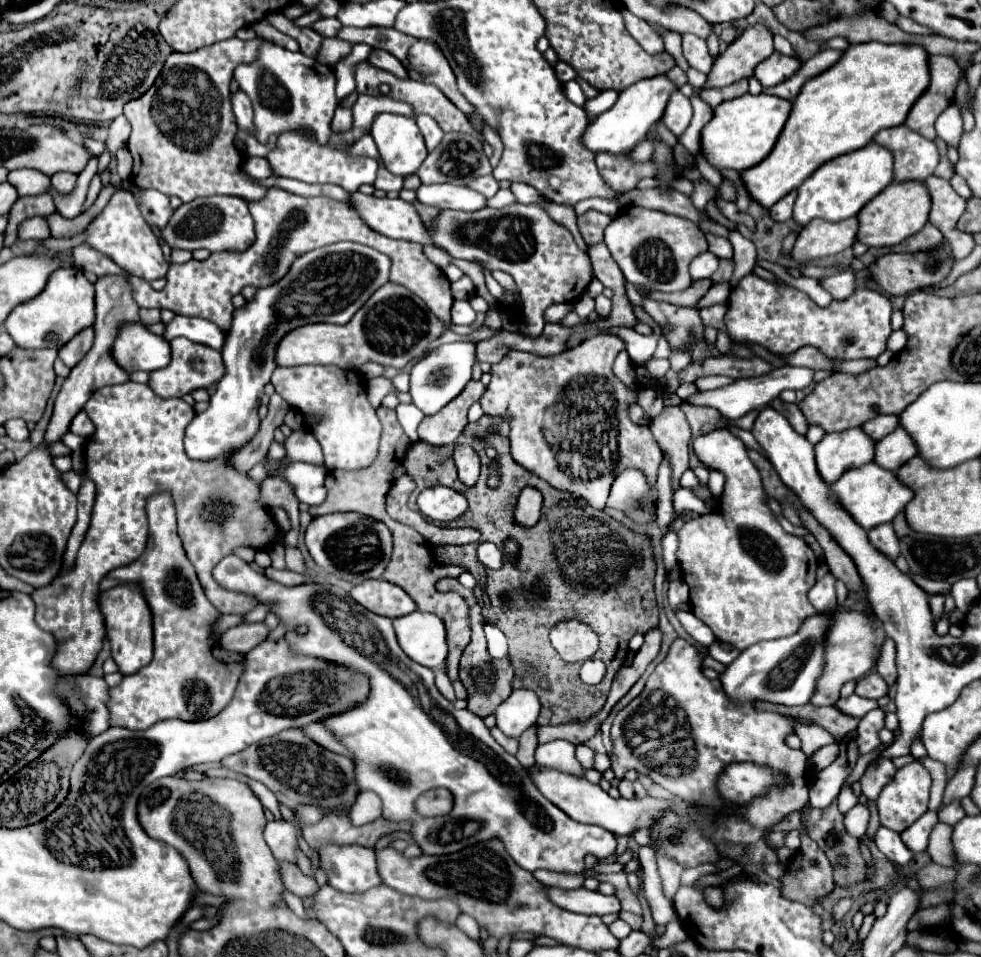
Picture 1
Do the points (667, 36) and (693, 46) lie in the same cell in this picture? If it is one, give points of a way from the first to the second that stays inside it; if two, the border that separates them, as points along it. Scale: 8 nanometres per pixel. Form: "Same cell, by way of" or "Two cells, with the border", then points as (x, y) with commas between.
Two cells, with the border (681, 34), (681, 46), (683, 49), (684, 57), (686, 58), (686, 61), (689, 63), (689, 67)

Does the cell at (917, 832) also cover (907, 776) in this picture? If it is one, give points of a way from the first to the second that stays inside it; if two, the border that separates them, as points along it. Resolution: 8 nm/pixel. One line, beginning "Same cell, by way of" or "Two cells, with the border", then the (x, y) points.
Two cells, with the border (900, 834), (929, 810)

